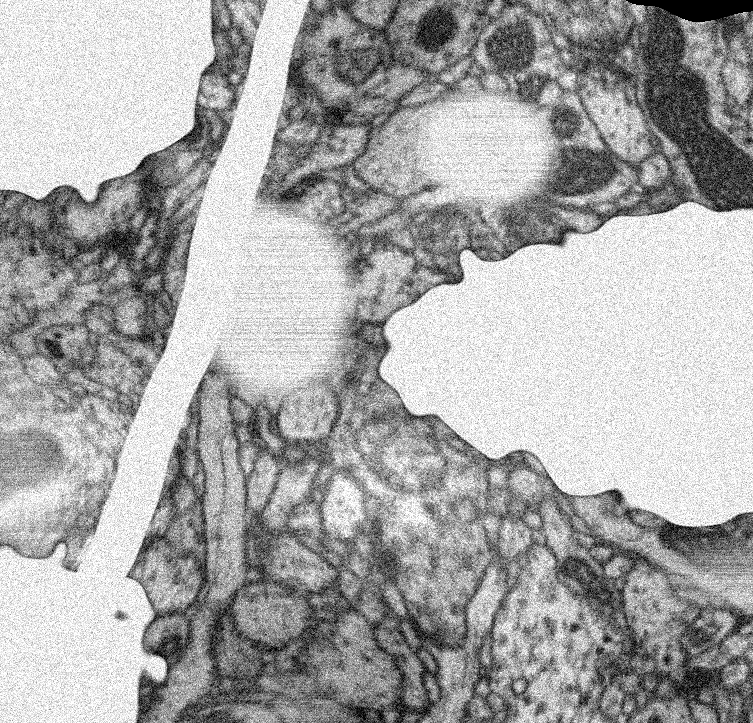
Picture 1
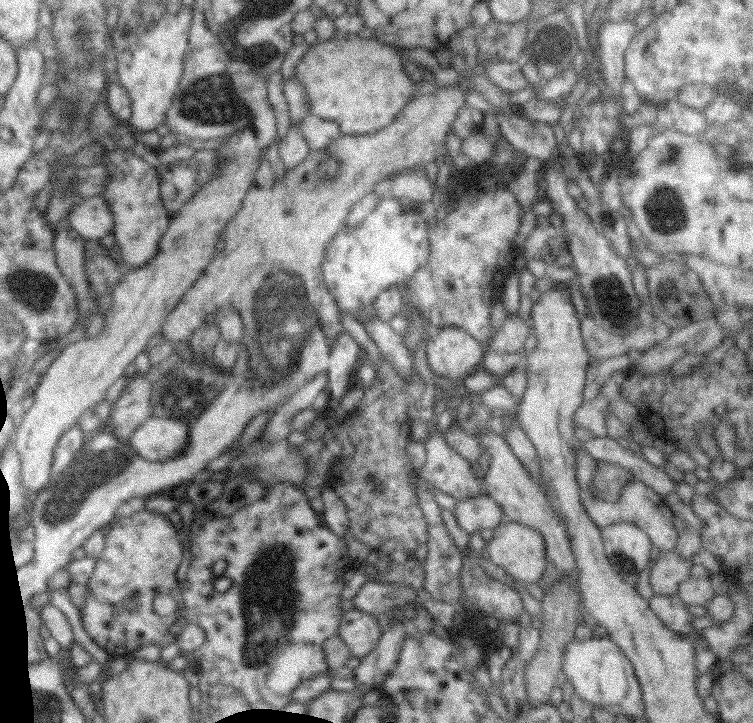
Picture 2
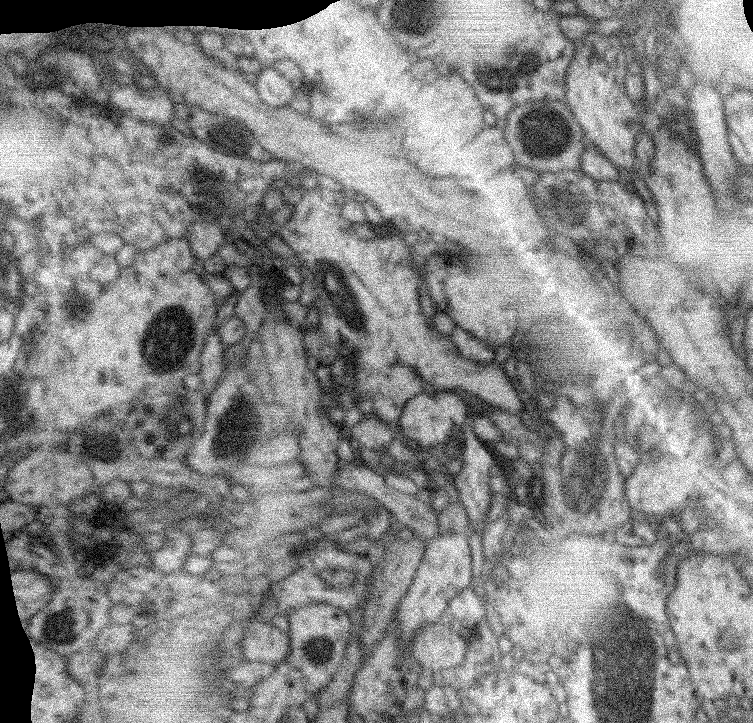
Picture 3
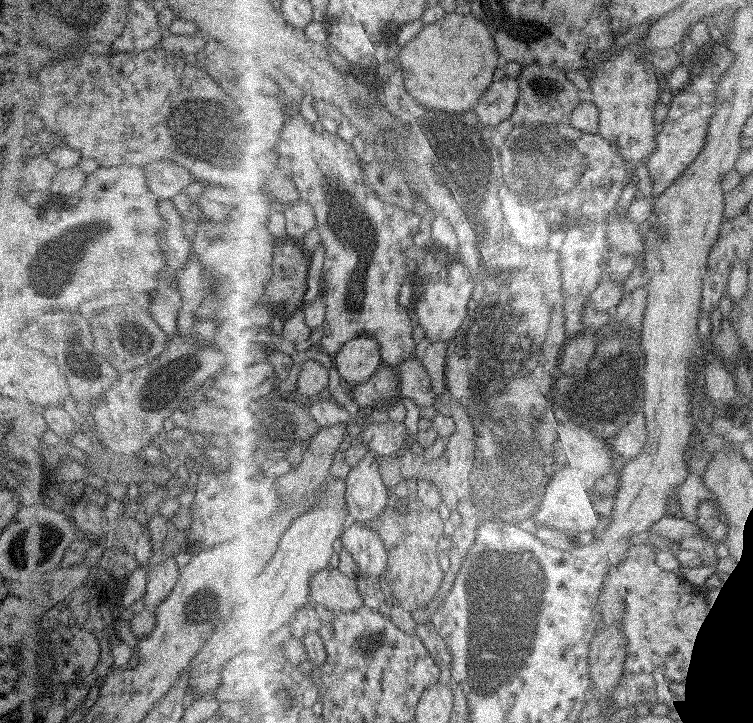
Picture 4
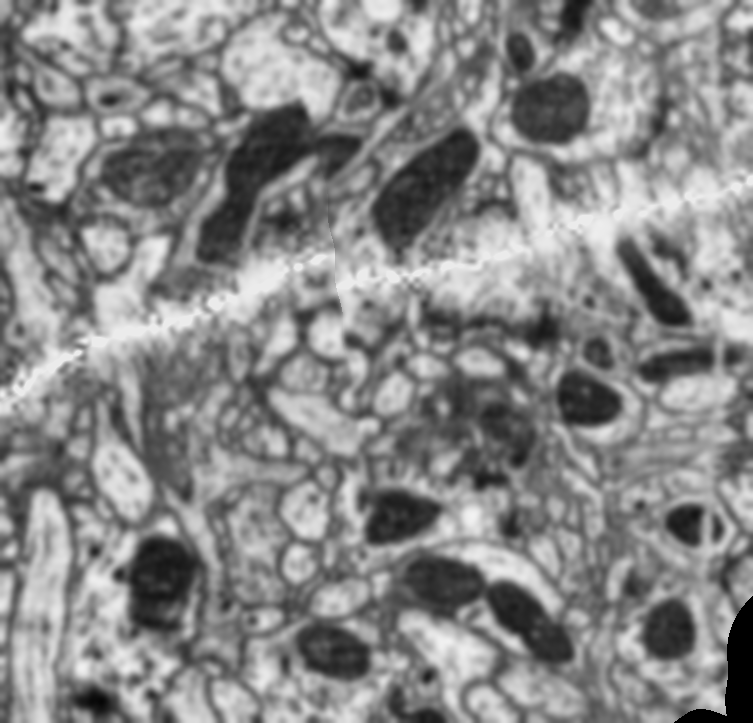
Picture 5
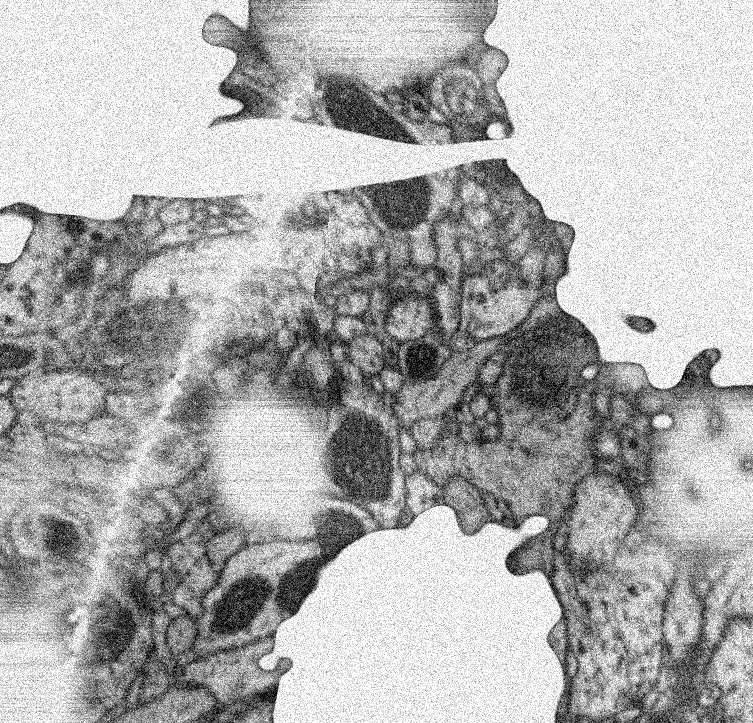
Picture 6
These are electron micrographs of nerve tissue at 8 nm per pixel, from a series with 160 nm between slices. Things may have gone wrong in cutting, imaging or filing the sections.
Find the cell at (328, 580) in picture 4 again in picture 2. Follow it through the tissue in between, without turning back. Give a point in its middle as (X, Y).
(518, 552)

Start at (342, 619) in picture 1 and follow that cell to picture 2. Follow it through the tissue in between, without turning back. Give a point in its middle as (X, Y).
(494, 599)

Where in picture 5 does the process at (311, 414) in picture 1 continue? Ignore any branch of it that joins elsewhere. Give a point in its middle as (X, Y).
(335, 337)

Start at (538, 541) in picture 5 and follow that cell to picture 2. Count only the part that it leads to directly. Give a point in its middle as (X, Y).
(669, 569)

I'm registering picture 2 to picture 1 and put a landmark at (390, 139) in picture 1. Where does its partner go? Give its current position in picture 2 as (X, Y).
(389, 63)

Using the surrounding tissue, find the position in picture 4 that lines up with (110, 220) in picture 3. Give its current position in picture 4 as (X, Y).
(75, 133)

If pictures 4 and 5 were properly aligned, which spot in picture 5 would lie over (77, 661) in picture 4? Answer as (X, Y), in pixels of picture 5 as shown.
(649, 647)

